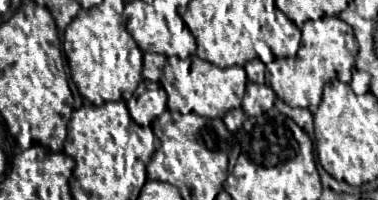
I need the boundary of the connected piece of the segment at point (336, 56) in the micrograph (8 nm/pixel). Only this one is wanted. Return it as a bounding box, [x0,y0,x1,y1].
[267,16,357,112]

